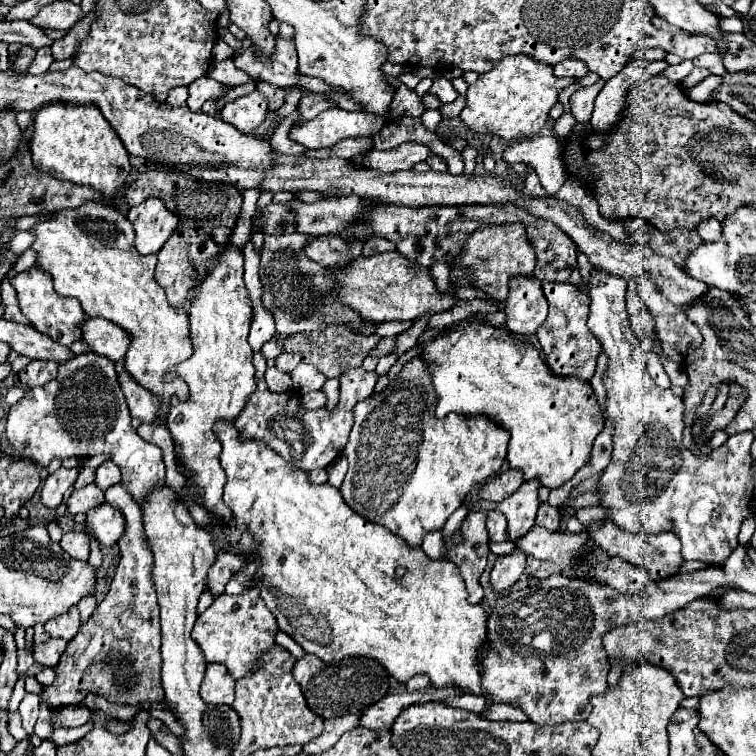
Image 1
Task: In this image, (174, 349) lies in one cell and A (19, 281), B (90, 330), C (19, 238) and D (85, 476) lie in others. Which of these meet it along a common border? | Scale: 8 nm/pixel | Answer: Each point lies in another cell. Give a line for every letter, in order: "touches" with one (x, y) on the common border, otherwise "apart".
A: touches (62, 294)
B: touches (117, 325)
C: touches (34, 238)
D: apart

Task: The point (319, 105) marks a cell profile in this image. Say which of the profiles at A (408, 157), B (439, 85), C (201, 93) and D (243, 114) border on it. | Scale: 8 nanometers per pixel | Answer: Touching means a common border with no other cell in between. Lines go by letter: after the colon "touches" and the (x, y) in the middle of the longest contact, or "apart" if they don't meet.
A: apart
B: apart
C: apart
D: apart

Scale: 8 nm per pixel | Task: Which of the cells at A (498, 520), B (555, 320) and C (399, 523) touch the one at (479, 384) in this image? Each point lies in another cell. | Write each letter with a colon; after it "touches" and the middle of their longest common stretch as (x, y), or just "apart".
A: apart
B: touches (561, 375)
C: touches (462, 414)

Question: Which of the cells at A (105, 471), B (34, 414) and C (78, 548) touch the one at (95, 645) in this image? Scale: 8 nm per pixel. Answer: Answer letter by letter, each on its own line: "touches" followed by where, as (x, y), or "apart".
A: touches (113, 485)
B: touches (130, 494)
C: apart

